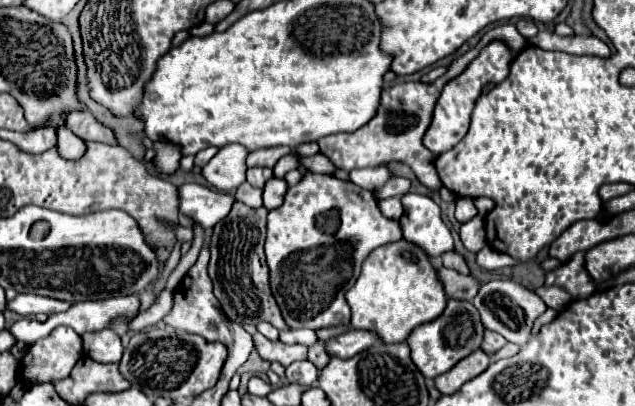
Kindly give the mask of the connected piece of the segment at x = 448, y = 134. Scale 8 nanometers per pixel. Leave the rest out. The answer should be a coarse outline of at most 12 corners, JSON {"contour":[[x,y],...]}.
{"contour":[[493,40],[445,84],[425,132],[435,156],[469,130],[485,84],[507,78],[513,50]]}

